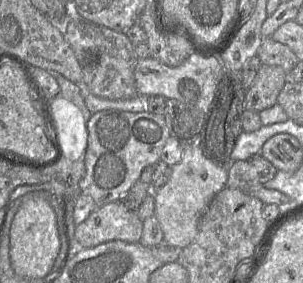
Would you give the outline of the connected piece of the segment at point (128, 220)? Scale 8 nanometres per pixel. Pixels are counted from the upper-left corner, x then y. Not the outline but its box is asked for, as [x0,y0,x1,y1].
[74,201,143,248]

